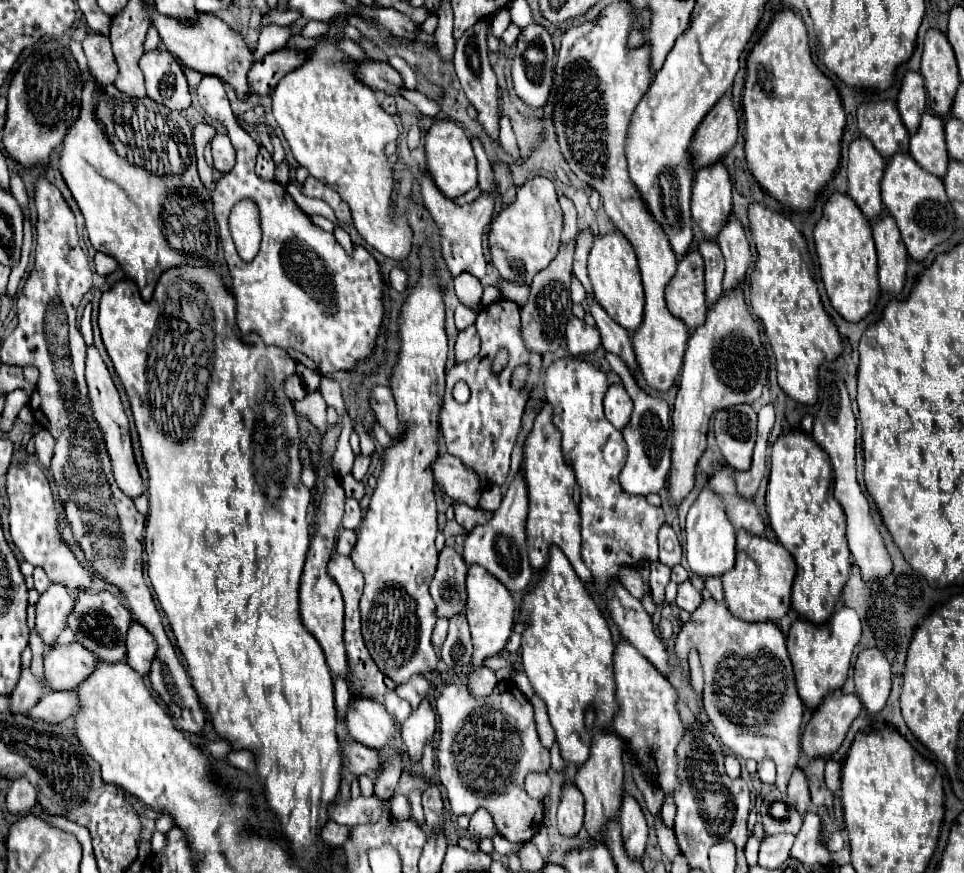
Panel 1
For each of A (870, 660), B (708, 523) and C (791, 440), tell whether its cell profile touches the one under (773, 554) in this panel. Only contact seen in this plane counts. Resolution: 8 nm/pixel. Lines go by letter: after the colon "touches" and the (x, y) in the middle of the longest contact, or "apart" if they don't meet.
A: apart
B: touches (734, 555)
C: touches (795, 567)

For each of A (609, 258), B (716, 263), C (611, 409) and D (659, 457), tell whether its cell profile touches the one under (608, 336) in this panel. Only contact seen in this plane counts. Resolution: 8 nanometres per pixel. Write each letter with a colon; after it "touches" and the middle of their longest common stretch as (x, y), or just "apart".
A: touches (610, 315)
B: apart
C: apart
D: touches (621, 360)

